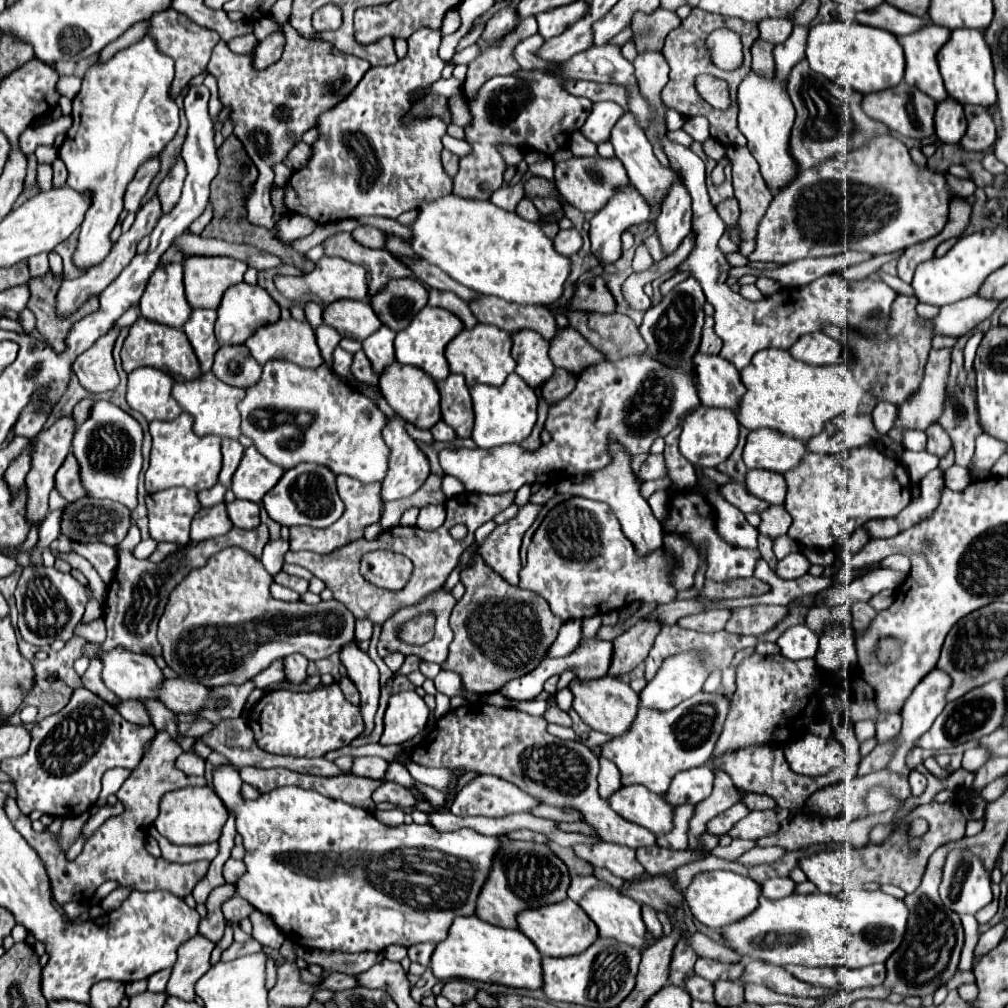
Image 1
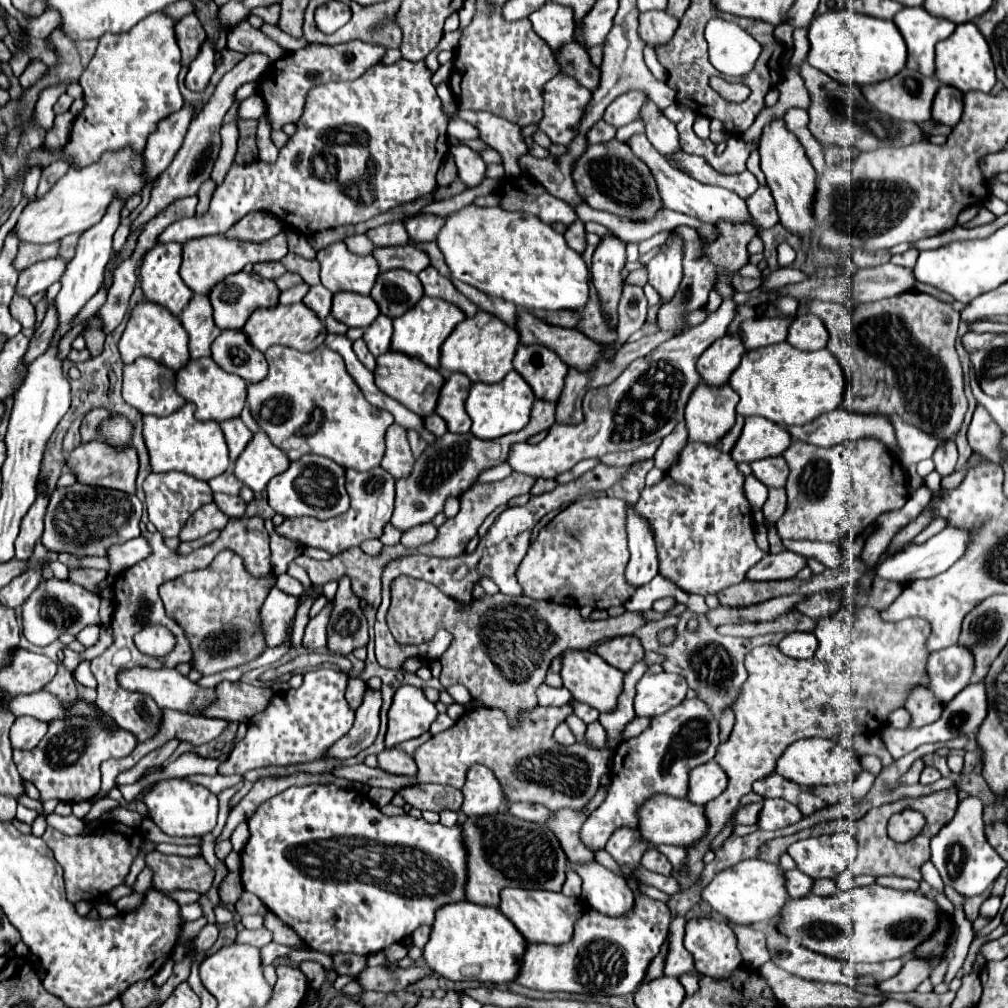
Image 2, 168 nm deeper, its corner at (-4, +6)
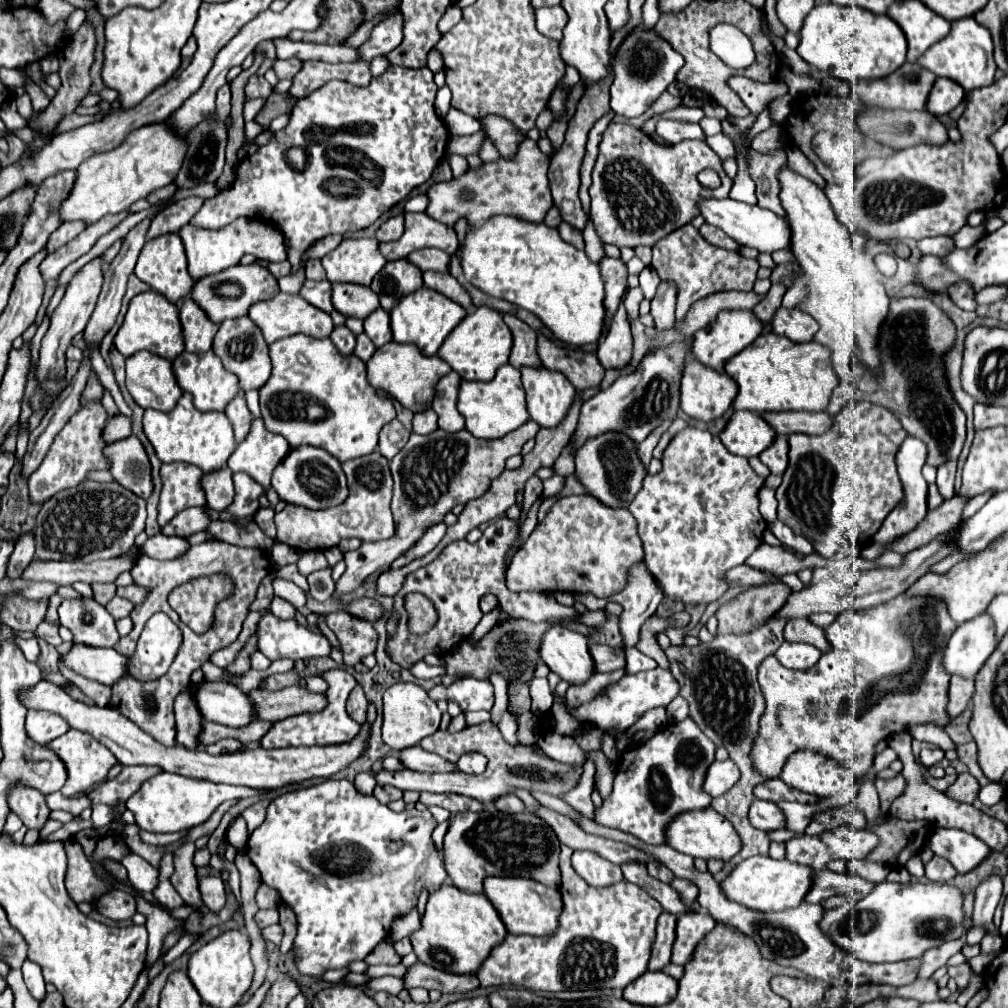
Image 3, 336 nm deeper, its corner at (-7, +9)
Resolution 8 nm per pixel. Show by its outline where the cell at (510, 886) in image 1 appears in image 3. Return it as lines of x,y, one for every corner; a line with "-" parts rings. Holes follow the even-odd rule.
494,808
484,812
470,812
470,814
456,814
450,820
450,828
444,836
444,868
452,880
452,884
466,892
482,892
482,880
486,876
522,876
538,880
550,888
560,886
560,870
558,870
558,852
560,844
556,834
530,812
522,814
504,814

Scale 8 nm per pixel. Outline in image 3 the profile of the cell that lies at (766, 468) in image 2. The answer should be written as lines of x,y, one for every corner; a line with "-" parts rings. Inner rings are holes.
776,436
774,442
760,452
760,460
770,468
772,474
784,474
788,464
788,440
786,436

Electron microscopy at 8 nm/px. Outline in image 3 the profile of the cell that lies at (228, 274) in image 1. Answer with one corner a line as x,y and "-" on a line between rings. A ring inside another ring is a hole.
238,218
232,224
226,224
218,230
184,224
180,228
180,238
184,242
186,256
188,256
188,272
192,274
194,280
200,280
202,276
216,274
220,270
226,270
226,268
238,264
244,254
252,254
252,256
256,256
260,260
268,260
268,262
284,262
286,260
282,232
276,226
266,224
262,220

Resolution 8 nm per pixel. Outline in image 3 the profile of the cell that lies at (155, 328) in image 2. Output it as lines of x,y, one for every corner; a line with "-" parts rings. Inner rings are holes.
148,290
148,292
136,294
130,300
128,312
124,316
124,324
120,326
120,330
114,338
114,346
126,358
140,352
140,350
148,350
148,352
154,352
166,360
174,360
178,354
184,352
184,340
182,340
182,328
180,328
176,304
168,302
158,292

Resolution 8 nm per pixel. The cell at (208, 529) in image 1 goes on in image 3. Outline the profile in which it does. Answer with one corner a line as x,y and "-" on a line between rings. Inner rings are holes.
186,508
178,512
164,528
160,528
162,534
166,536
192,536
200,530
206,530
210,524
210,518
206,516
204,508

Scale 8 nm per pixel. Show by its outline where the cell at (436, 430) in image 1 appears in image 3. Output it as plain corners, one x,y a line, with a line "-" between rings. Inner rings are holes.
432,408
414,414
414,418
412,418
414,434
430,434
434,430
436,430
436,412
432,412

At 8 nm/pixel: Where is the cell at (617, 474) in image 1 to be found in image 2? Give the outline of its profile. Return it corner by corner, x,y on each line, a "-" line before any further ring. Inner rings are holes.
627,503
627,537
629,537
631,559
625,577
635,587
641,587
657,575
659,563
657,563
653,529
649,527
647,519
635,511
633,503

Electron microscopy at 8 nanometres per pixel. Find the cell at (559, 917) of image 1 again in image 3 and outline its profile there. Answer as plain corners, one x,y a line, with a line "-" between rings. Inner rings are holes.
488,876
484,878
484,896
494,904
500,920
510,934
550,936
556,930
556,916
560,916
562,900
556,888
548,888
530,878
512,876

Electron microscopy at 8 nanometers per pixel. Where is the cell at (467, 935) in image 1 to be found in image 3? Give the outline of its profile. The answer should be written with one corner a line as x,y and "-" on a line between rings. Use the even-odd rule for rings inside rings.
442,884
438,890
432,890
426,902
426,910
420,918
420,928
414,930
410,934
410,942
414,948
414,954
418,956
420,962
444,970
444,972
454,972
454,974
474,974
476,968
480,968
480,964
488,958
490,948
494,948
494,944
500,944
500,940
504,940
506,936
506,928
498,916
498,912
494,910
492,902
484,896
484,894
472,894
472,892
464,892
452,884

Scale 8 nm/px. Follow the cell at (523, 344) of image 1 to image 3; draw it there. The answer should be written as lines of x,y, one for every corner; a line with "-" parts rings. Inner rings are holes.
520,368
522,384
526,390
526,410
530,418
542,428
558,426
576,396
576,390
548,368

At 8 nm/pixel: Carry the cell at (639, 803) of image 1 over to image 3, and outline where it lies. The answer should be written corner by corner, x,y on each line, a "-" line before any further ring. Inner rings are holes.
706,808
704,812
684,812
684,816
678,816
670,826
668,826
668,846
672,846
678,852
684,852
692,858
718,858
722,862
728,862
736,852
742,850
742,840
734,826
720,816
716,810

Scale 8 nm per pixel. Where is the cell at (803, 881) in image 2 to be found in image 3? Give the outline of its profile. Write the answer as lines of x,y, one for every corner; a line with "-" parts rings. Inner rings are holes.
820,870
816,872
816,880
812,884
812,892
808,892
808,896
804,898
806,902
822,902
830,896
844,896
852,904
860,902
864,896
868,896
874,890
874,882
868,882
856,874
844,872
844,874
836,874
830,870

